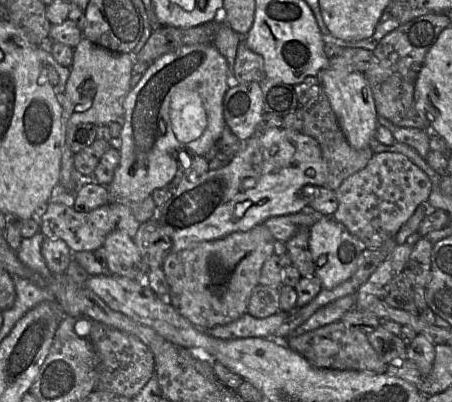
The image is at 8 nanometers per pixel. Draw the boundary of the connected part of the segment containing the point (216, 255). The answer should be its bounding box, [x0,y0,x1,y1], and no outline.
[161,224,275,329]

